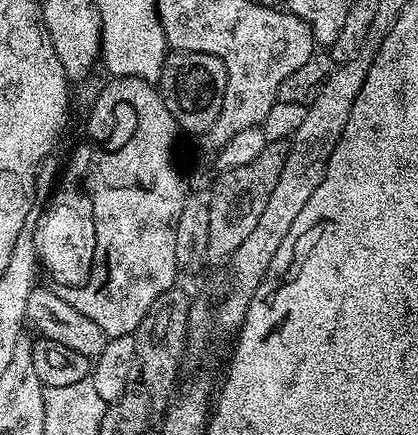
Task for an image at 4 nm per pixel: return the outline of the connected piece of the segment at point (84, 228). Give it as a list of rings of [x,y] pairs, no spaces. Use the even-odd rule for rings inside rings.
[[[82,145],[76,146],[70,153],[66,167],[56,190],[51,194],[48,209],[44,210],[32,225],[31,237],[34,239],[39,266],[51,281],[58,279],[62,283],[78,283],[84,279],[88,267],[88,255],[94,251],[93,202],[84,190],[84,180],[92,168],[93,156],[85,153]],[[47,272],[47,273],[46,273]]]

